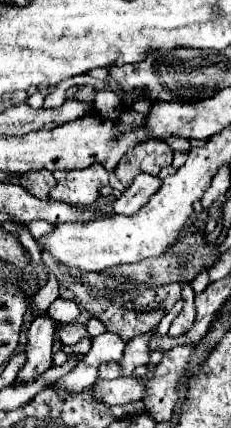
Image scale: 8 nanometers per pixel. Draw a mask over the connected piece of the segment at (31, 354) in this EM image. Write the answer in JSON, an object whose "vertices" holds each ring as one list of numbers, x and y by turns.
{"vertices":[[41,314,31,322,27,332,27,346,25,346,27,364,17,376,19,382,29,382,51,366,57,328,59,328,59,322,49,318,49,314]]}

